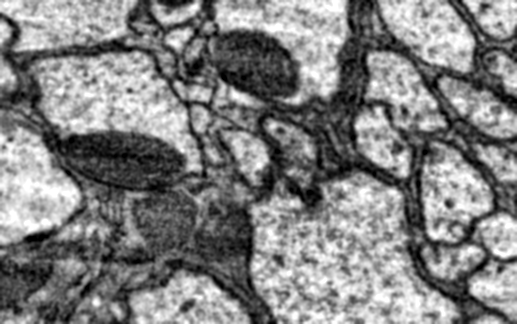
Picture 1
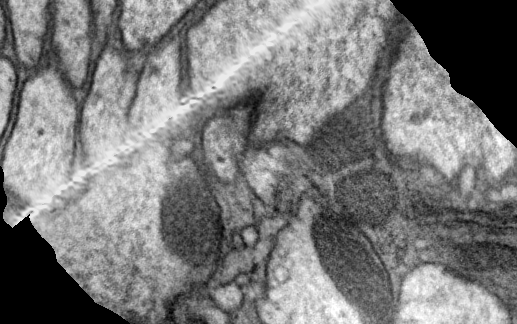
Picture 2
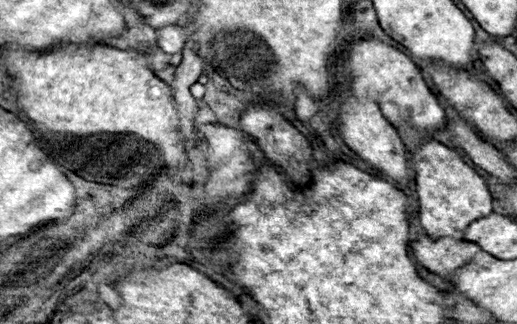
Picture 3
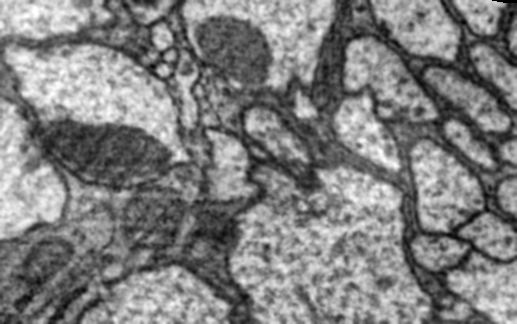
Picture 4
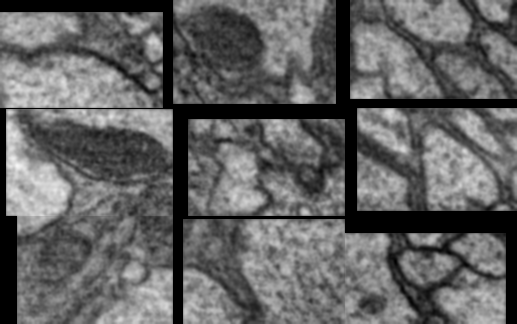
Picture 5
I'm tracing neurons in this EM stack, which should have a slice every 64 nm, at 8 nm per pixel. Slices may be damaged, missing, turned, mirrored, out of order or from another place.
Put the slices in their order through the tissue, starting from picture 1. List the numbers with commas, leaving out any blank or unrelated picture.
1, 2, 3, 4, 5

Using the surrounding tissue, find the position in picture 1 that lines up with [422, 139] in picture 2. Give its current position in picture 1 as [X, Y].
[169, 293]

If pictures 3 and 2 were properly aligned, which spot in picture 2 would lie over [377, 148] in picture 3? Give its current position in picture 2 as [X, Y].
[161, 88]

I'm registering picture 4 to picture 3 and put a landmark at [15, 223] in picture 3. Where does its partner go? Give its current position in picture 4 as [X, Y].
[12, 230]

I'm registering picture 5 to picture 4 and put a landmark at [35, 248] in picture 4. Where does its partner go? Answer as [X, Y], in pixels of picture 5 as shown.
[51, 247]

